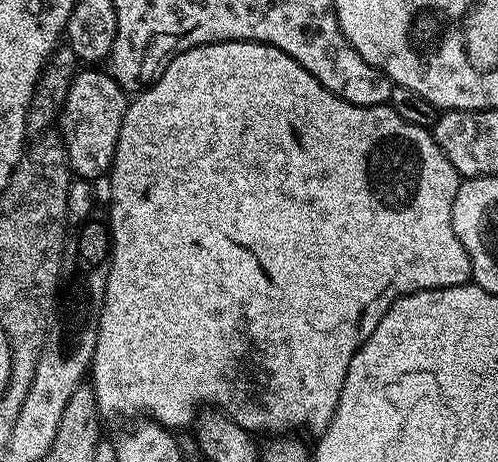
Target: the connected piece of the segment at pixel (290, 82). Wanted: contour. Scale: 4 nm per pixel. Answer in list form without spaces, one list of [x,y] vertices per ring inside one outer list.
[[[206,43],[206,44],[205,44],[205,45],[204,45],[204,46],[202,46],[202,47],[193,47],[193,49],[192,49],[192,50],[191,50],[191,51],[185,51],[185,52],[184,52],[184,53],[180,53],[180,54],[179,54],[179,55],[177,55],[177,56],[176,56],[176,57],[175,57],[175,59],[171,59],[171,60],[170,60],[170,63],[169,63],[169,65],[167,65],[167,67],[166,67],[166,68],[165,68],[165,69],[163,69],[163,70],[162,70],[162,75],[161,75],[161,76],[160,76],[160,78],[158,78],[158,79],[157,79],[157,81],[155,81],[155,83],[151,83],[151,84],[150,84],[150,86],[149,86],[149,87],[147,87],[147,88],[145,88],[145,90],[143,90],[143,91],[142,91],[142,92],[141,92],[141,93],[138,93],[138,94],[135,94],[135,95],[134,95],[134,96],[133,96],[133,98],[131,98],[131,99],[130,99],[130,100],[129,100],[129,103],[128,103],[128,106],[127,106],[127,109],[126,109],[126,116],[125,116],[125,117],[124,117],[124,125],[123,125],[123,126],[122,126],[122,128],[121,128],[121,129],[120,129],[120,137],[119,137],[119,138],[118,138],[118,144],[117,144],[117,145],[116,145],[116,153],[115,153],[115,154],[114,154],[114,164],[112,164],[112,166],[111,166],[111,167],[110,167],[110,169],[109,169],[109,172],[108,172],[108,180],[109,180],[109,179],[110,179],[110,219],[109,219],[109,218],[108,218],[108,226],[109,226],[109,229],[110,229],[110,238],[111,238],[111,240],[112,240],[112,246],[111,246],[111,249],[110,249],[110,272],[109,272],[109,273],[108,273],[108,277],[107,277],[107,278],[106,278],[106,292],[105,292],[105,293],[104,293],[104,301],[103,301],[103,302],[102,302],[102,312],[101,312],[101,313],[100,313],[100,321],[99,321],[99,322],[98,322],[98,340],[97,340],[97,341],[96,341],[96,349],[95,349],[95,350],[94,350],[94,359],[93,359],[93,360],[92,360],[92,361],[91,361],[91,363],[90,363],[90,369],[89,369],[89,372],[88,372],[88,383],[89,383],[89,386],[90,386],[90,387],[92,387],[92,388],[93,388],[93,390],[94,390],[94,395],[95,395],[95,403],[96,403],[96,405],[97,405],[97,406],[98,406],[98,413],[99,413],[99,416],[101,416],[101,418],[102,418],[102,419],[103,419],[103,420],[106,420],[106,419],[114,419],[114,418],[116,418],[116,417],[117,417],[117,415],[134,415],[134,416],[130,416],[130,417],[145,417],[145,418],[148,418],[148,419],[152,419],[152,420],[154,420],[154,422],[156,422],[156,423],[159,423],[159,425],[161,425],[161,427],[168,427],[168,428],[171,428],[171,429],[179,429],[179,428],[178,428],[178,427],[186,427],[186,426],[188,426],[188,425],[189,425],[189,423],[190,423],[190,426],[191,426],[191,424],[193,424],[193,423],[194,423],[194,422],[195,422],[195,419],[196,419],[196,416],[197,416],[197,415],[198,415],[198,414],[199,414],[199,411],[200,411],[200,408],[201,408],[201,407],[202,407],[202,406],[203,406],[203,405],[209,405],[209,406],[210,406],[210,407],[211,407],[211,408],[214,408],[214,409],[217,409],[217,410],[219,410],[219,411],[222,411],[222,412],[223,412],[223,413],[224,413],[224,414],[225,414],[225,415],[227,415],[227,417],[229,417],[229,419],[231,419],[231,420],[232,420],[232,421],[236,421],[236,425],[240,425],[240,426],[241,426],[241,427],[243,427],[243,428],[244,428],[244,430],[246,430],[246,431],[248,431],[248,432],[251,432],[251,433],[259,433],[259,432],[258,432],[258,431],[262,431],[262,430],[266,430],[266,431],[274,431],[274,432],[270,432],[270,433],[286,433],[286,432],[289,432],[289,431],[286,431],[286,430],[288,430],[288,429],[289,429],[289,427],[307,427],[307,429],[308,429],[308,430],[310,430],[310,431],[314,431],[314,432],[313,432],[313,433],[321,433],[321,432],[323,432],[323,431],[325,431],[325,430],[326,430],[326,426],[328,426],[328,424],[330,424],[330,422],[331,422],[331,421],[332,421],[332,417],[333,417],[333,416],[334,416],[334,414],[335,414],[335,413],[336,413],[336,405],[337,405],[337,404],[338,404],[338,402],[339,402],[339,401],[340,401],[340,389],[344,389],[344,377],[345,377],[345,376],[346,376],[346,374],[347,374],[347,373],[348,373],[348,365],[349,365],[349,364],[350,364],[350,362],[351,362],[351,361],[352,361],[352,357],[353,357],[353,356],[354,356],[354,354],[355,354],[355,353],[357,353],[357,352],[358,352],[358,350],[359,350],[359,349],[360,349],[360,345],[364,345],[364,341],[365,341],[365,340],[366,340],[366,339],[367,339],[367,338],[368,338],[368,337],[369,337],[369,335],[370,335],[370,334],[372,334],[372,333],[373,333],[373,332],[374,332],[374,330],[375,330],[375,329],[376,329],[376,325],[380,325],[380,317],[384,317],[384,313],[388,313],[388,309],[389,309],[389,308],[390,308],[390,307],[391,307],[391,305],[392,305],[392,304],[393,304],[393,303],[395,303],[395,301],[397,301],[397,299],[399,299],[399,297],[400,297],[400,296],[401,296],[401,295],[411,295],[411,294],[412,294],[412,293],[416,293],[416,292],[417,292],[417,291],[431,291],[431,290],[432,290],[432,289],[440,289],[440,288],[441,288],[441,287],[455,287],[455,286],[456,286],[456,285],[460,285],[460,284],[461,284],[461,283],[468,283],[468,282],[471,282],[471,279],[472,279],[472,276],[471,276],[471,273],[470,273],[470,258],[469,258],[469,257],[468,257],[468,253],[467,253],[467,252],[466,252],[466,250],[465,250],[465,249],[464,249],[464,245],[460,245],[460,237],[456,237],[456,233],[455,233],[455,232],[454,232],[454,230],[453,230],[453,229],[452,229],[452,205],[453,205],[453,204],[454,204],[454,198],[455,198],[455,197],[456,197],[456,193],[457,193],[457,192],[458,192],[458,184],[459,184],[459,182],[460,182],[460,176],[459,176],[459,173],[458,173],[458,171],[457,171],[457,169],[455,169],[455,167],[454,167],[454,166],[453,166],[453,165],[451,165],[451,164],[450,164],[450,162],[449,162],[449,161],[448,161],[448,157],[444,157],[444,153],[443,153],[443,152],[442,152],[442,150],[441,150],[441,149],[440,149],[440,145],[436,145],[436,141],[435,141],[435,140],[434,140],[434,136],[433,136],[433,134],[431,134],[431,132],[430,132],[430,131],[429,131],[429,130],[427,130],[427,128],[424,128],[424,127],[421,127],[421,126],[420,126],[420,125],[412,125],[412,124],[411,124],[411,123],[409,123],[409,122],[408,122],[408,121],[404,121],[404,117],[400,117],[400,113],[396,113],[396,112],[395,112],[395,111],[394,111],[394,110],[393,110],[393,109],[392,109],[392,108],[390,108],[390,106],[389,106],[389,105],[383,105],[383,106],[380,106],[380,107],[361,107],[361,106],[360,106],[360,105],[352,105],[352,104],[351,104],[351,103],[349,103],[349,102],[348,102],[348,101],[344,101],[344,100],[343,100],[343,99],[341,99],[341,98],[340,98],[340,96],[338,96],[338,95],[333,95],[333,93],[331,93],[331,92],[330,92],[330,91],[329,91],[329,90],[328,90],[328,89],[324,89],[324,85],[320,85],[320,81],[316,81],[316,77],[312,77],[312,76],[311,76],[311,75],[310,75],[310,74],[309,74],[309,73],[308,73],[308,69],[304,69],[304,68],[303,68],[303,67],[302,67],[302,66],[301,66],[301,65],[299,65],[299,63],[298,63],[298,62],[296,62],[296,61],[295,61],[295,60],[294,60],[294,59],[293,59],[293,58],[292,58],[292,57],[288,57],[288,53],[284,53],[284,52],[283,52],[283,51],[281,51],[281,50],[280,50],[280,49],[276,49],[276,48],[275,48],[275,47],[272,47],[272,46],[270,46],[270,44],[269,44],[269,43]]]

